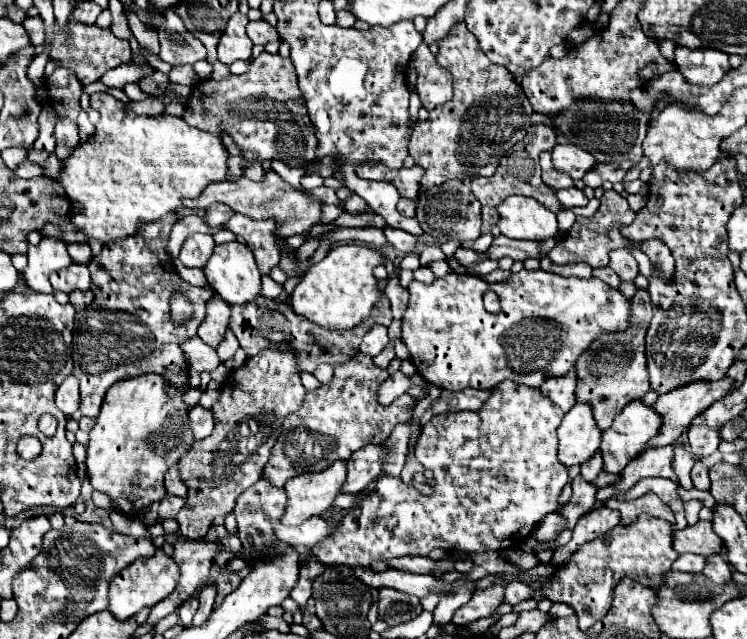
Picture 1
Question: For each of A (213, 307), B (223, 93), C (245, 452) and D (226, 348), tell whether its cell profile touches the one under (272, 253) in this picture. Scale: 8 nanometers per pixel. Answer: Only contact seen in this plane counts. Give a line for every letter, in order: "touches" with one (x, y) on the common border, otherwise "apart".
A: apart
B: apart
C: apart
D: apart

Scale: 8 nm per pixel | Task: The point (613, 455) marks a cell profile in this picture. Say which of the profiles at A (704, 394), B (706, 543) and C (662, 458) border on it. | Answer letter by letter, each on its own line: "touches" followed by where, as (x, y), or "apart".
A: touches (660, 426)
B: apart
C: touches (633, 459)

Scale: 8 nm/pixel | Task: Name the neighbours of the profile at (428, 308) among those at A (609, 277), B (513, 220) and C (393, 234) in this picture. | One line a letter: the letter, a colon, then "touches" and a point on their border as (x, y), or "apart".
A: touches (604, 282)
B: apart
C: apart

